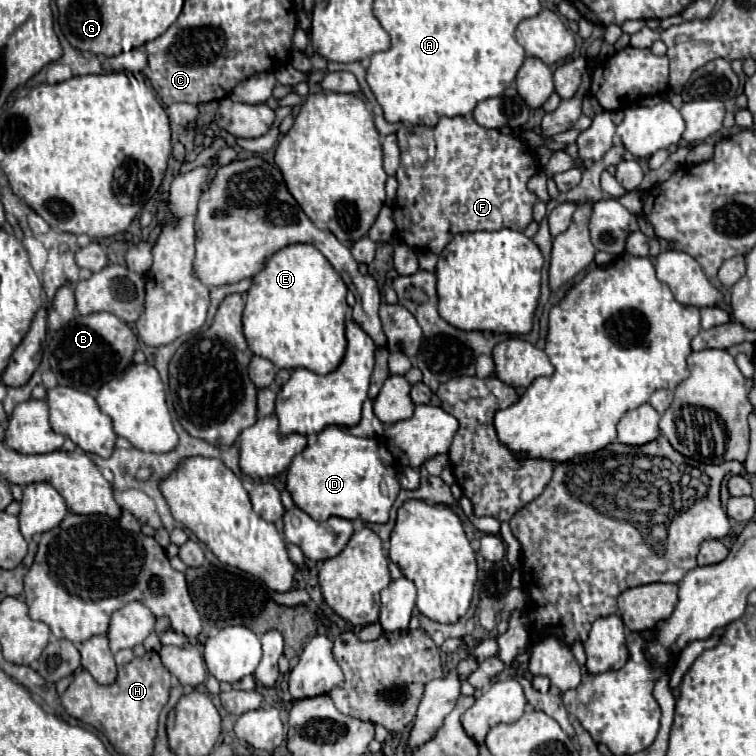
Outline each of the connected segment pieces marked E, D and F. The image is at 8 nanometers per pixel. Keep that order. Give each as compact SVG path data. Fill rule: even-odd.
M291 244L279 250L269 258L267 266L253 276L253 284L247 290L247 302L243 312L243 334L247 338L249 350L255 356L263 356L275 364L275 368L307 368L315 374L333 372L347 348L345 338L345 318L347 318L347 302L345 302L347 286L341 276L333 270L327 258L311 244Z
M327 426L321 432L321 444L311 444L293 458L287 470L287 490L295 506L313 520L339 516L383 524L389 520L389 510L401 486L395 476L393 456L381 448L379 440L357 438L337 426Z
M465 114L465 116L453 116L453 118L441 118L433 128L427 128L427 126L411 126L411 124L405 124L397 130L397 136L399 136L399 148L401 148L401 166L397 170L397 182L399 182L399 190L397 190L397 200L395 200L395 224L397 224L397 234L399 238L409 244L411 248L415 250L431 250L435 254L439 254L451 240L453 236L457 234L463 234L463 232L477 232L477 230L487 230L487 232L495 232L495 230L501 230L501 228L511 228L511 230L523 230L531 220L533 220L533 204L537 202L537 196L533 192L527 190L527 182L529 178L539 170L537 166L537 160L535 160L535 154L533 150L517 136L513 134L501 134L499 130L487 130L483 126L479 126L475 120L473 120L473 114Z

